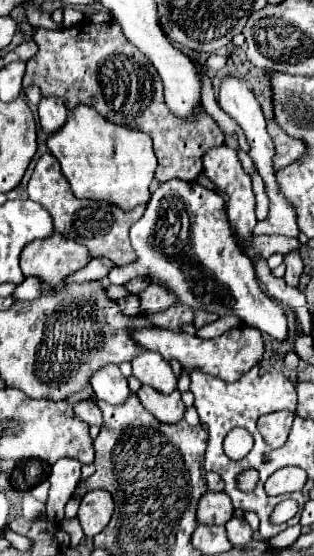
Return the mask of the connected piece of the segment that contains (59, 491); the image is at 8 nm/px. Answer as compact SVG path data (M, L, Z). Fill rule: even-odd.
M60 458L50 472L50 490L46 500L46 516L54 522L64 518L64 506L80 482L80 462L74 458Z

